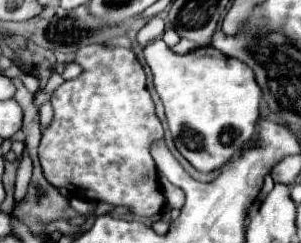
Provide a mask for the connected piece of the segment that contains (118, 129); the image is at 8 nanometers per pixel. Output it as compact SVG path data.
M89 45L77 51L75 61L83 65L83 73L73 81L65 81L51 97L55 117L49 129L43 133L39 145L39 161L45 179L57 189L71 191L71 197L77 199L127 205L133 209L135 215L143 217L161 215L167 201L159 193L155 163L149 147L153 141L163 137L163 127L155 115L155 105L145 83L145 71L137 61L137 55L133 53L133 49Z

